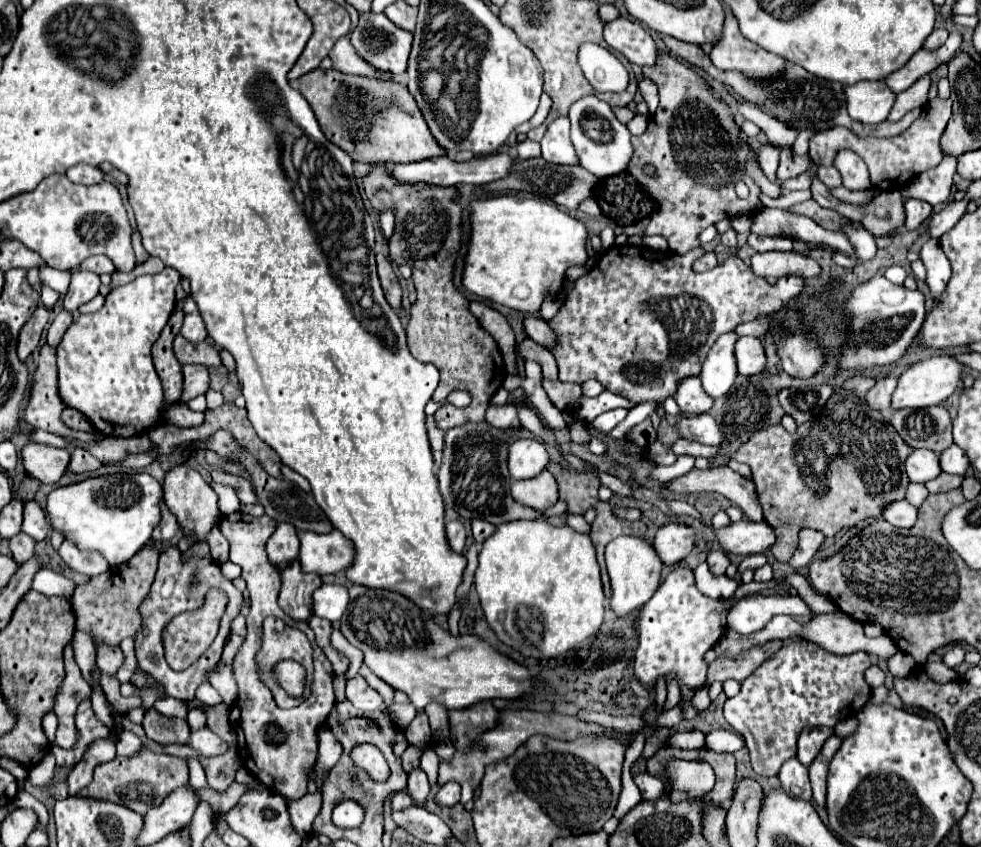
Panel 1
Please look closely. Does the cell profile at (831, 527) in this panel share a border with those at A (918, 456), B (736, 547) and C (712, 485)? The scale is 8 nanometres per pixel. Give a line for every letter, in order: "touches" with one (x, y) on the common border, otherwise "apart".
A: touches (904, 466)
B: touches (774, 531)
C: touches (758, 498)

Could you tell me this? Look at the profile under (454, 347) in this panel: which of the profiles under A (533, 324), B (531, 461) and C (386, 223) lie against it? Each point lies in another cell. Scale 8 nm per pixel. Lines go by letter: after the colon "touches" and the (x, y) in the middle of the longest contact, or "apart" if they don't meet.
A: apart
B: apart
C: touches (393, 220)

